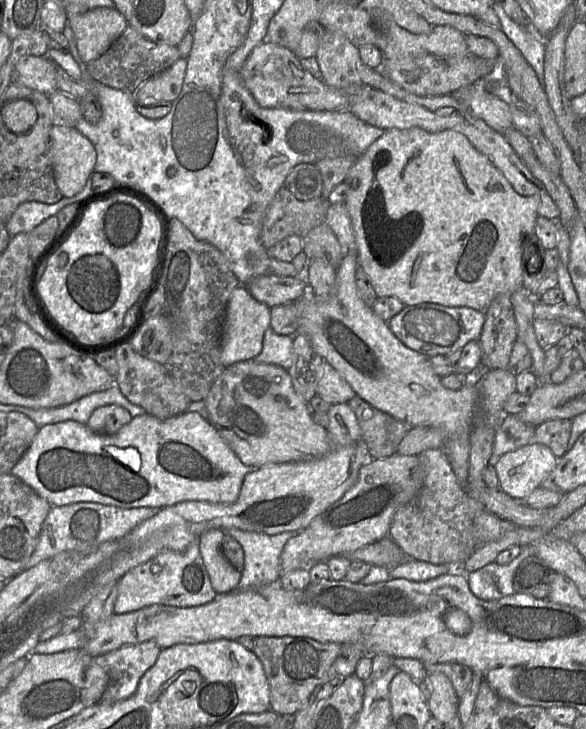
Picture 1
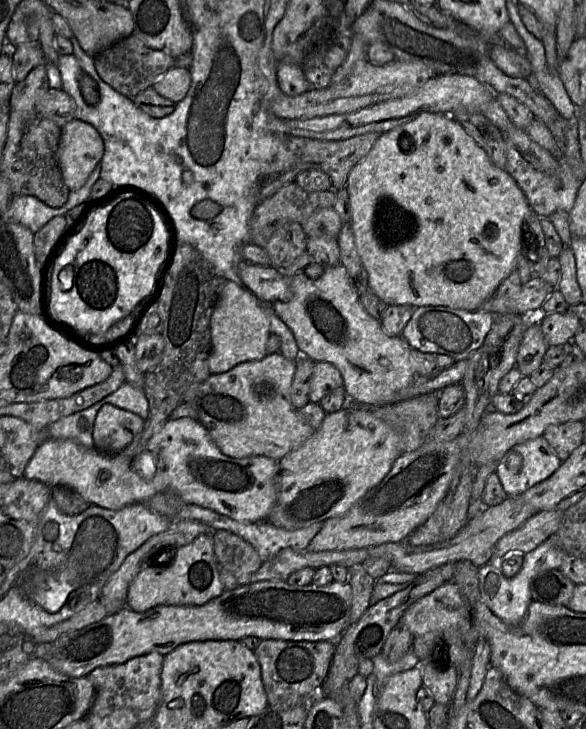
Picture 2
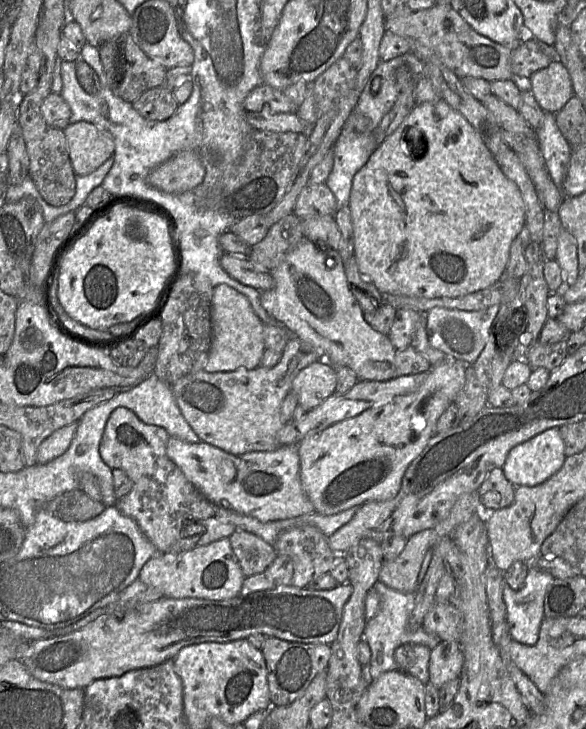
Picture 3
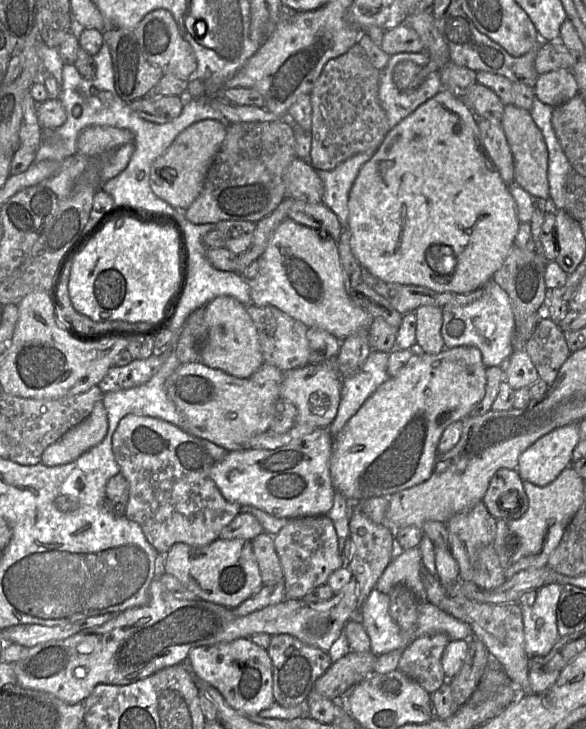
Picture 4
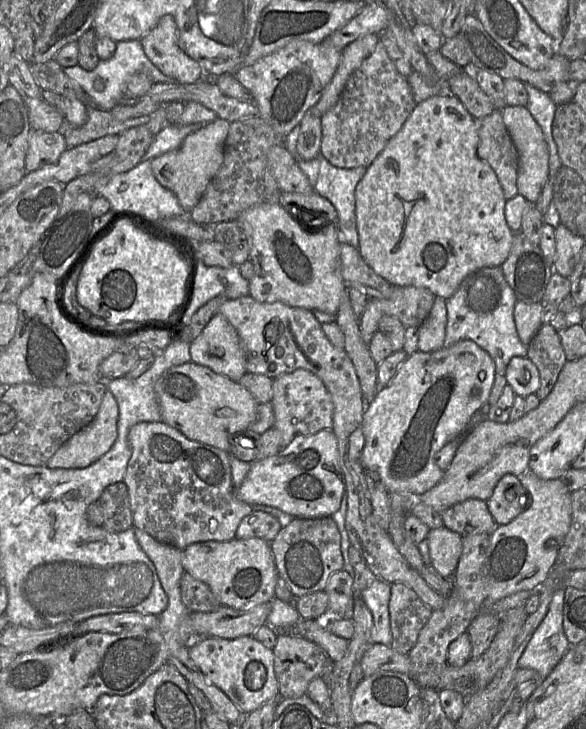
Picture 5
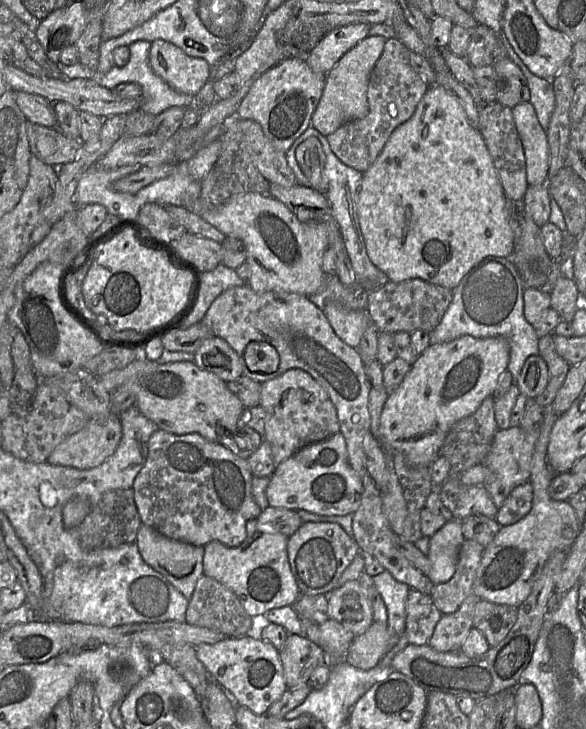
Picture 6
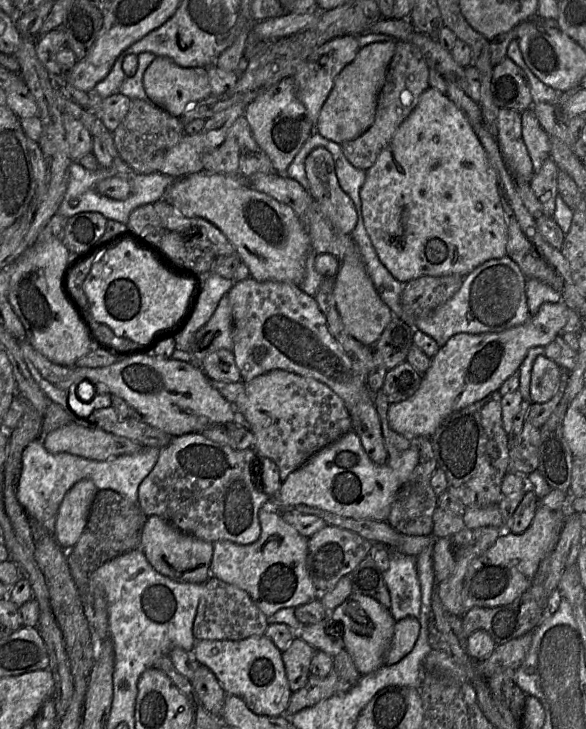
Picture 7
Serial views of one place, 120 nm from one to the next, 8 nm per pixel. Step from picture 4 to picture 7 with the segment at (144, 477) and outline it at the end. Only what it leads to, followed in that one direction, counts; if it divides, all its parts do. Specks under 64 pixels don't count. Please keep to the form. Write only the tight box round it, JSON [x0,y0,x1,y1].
[138,433,270,545]

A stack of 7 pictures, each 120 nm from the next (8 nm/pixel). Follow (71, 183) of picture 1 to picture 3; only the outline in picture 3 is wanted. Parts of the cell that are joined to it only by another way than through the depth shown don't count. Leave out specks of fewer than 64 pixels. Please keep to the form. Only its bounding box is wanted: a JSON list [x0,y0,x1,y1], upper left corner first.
[64,121,114,175]

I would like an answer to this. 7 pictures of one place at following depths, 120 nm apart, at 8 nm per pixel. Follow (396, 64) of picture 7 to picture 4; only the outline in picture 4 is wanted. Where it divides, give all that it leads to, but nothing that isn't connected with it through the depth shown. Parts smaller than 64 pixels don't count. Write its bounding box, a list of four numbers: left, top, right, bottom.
[310,44,390,170]

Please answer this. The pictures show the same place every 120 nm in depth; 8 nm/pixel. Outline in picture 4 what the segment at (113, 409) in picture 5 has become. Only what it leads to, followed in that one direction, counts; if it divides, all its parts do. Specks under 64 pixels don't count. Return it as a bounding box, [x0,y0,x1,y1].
[41,400,107,467]

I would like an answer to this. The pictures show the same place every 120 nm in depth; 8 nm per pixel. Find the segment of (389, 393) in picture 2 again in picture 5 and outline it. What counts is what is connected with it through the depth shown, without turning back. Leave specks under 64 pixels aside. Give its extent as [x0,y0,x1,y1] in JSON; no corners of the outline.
[237,202,346,313]

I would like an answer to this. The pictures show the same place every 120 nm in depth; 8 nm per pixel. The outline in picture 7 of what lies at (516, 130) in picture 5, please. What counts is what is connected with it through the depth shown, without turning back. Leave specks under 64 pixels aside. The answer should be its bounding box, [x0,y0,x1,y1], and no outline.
[521,107,550,174]

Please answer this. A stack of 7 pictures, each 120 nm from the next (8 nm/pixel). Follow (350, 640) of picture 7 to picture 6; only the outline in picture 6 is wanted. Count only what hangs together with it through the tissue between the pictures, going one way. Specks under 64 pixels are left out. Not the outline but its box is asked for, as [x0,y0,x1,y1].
[327,580,373,637]

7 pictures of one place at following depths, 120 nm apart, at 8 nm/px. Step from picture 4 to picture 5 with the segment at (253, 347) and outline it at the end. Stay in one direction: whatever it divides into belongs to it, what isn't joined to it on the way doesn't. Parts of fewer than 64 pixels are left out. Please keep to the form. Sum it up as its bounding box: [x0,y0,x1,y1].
[190,313,247,382]

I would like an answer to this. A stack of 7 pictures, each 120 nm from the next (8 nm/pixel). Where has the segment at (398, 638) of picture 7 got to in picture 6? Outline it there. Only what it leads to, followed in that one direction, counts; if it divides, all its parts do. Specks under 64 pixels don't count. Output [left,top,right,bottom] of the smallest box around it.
[344,622,398,670]

